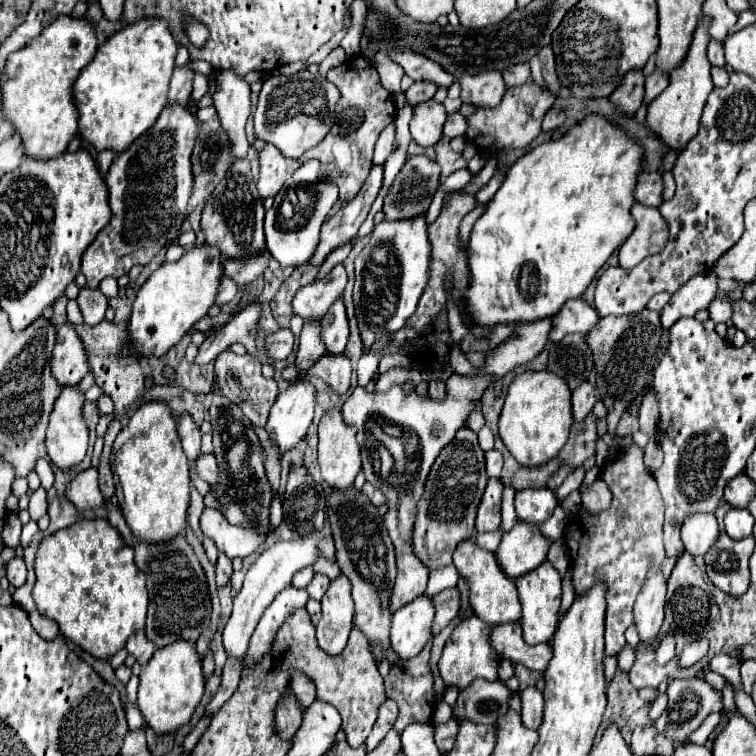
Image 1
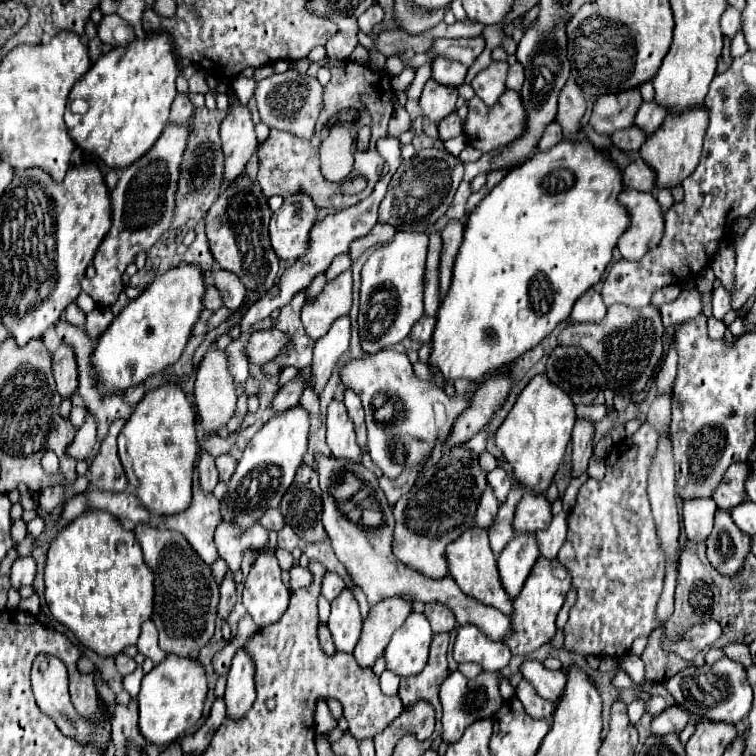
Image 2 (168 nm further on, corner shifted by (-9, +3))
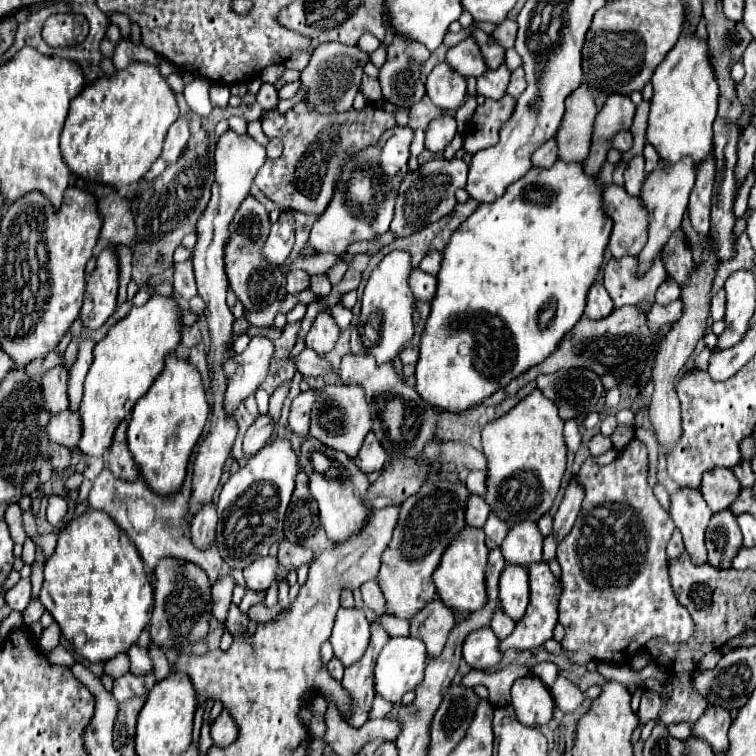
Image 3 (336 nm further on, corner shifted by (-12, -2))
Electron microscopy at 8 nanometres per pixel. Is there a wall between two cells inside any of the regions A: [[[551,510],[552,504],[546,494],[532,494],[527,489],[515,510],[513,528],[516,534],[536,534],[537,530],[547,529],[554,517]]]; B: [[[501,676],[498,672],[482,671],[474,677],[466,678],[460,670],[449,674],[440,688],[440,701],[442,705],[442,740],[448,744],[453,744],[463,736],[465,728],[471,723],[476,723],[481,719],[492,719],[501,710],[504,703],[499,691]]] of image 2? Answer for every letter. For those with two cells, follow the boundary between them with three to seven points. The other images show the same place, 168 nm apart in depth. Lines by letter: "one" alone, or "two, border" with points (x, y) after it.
A: one
B: one

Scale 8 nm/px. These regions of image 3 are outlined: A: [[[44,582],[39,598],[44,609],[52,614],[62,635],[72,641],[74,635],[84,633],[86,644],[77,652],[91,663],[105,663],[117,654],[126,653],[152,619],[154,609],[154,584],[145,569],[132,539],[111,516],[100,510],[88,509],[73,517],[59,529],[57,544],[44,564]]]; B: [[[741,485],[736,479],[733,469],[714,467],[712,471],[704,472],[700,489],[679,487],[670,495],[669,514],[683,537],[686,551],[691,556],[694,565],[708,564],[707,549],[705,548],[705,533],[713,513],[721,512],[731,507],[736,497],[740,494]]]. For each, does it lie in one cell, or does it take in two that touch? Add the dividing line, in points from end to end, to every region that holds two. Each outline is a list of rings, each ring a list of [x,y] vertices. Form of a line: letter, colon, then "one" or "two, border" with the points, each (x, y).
A: one
B: two, border (700, 489), (700, 495), (713, 512)

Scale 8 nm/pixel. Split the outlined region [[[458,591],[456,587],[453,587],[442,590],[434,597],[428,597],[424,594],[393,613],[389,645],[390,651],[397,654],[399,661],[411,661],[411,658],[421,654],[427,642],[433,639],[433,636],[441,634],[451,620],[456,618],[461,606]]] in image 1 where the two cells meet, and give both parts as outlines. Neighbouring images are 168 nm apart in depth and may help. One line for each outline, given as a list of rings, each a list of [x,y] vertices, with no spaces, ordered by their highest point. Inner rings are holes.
[[[456,587],[447,588],[431,597],[435,609],[431,626],[433,636],[441,634],[459,614],[461,600],[458,591]]]
[[[426,594],[393,613],[389,645],[399,661],[411,661],[433,639],[431,626],[434,615],[432,599]]]

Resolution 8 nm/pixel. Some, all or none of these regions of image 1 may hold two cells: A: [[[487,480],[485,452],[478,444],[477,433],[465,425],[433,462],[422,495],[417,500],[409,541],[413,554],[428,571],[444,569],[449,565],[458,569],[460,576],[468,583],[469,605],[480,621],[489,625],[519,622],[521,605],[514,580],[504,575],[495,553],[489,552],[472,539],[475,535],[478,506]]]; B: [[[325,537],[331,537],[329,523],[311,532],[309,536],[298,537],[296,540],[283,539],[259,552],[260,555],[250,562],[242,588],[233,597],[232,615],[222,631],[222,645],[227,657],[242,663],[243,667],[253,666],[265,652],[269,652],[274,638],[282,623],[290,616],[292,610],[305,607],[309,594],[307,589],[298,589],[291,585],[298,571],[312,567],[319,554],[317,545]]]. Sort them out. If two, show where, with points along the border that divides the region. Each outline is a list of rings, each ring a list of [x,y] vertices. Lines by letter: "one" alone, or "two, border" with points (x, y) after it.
A: two, border (471, 538), (464, 539), (455, 548), (452, 554), (453, 564)
B: two, border (290, 585), (271, 601), (257, 621), (242, 663)

